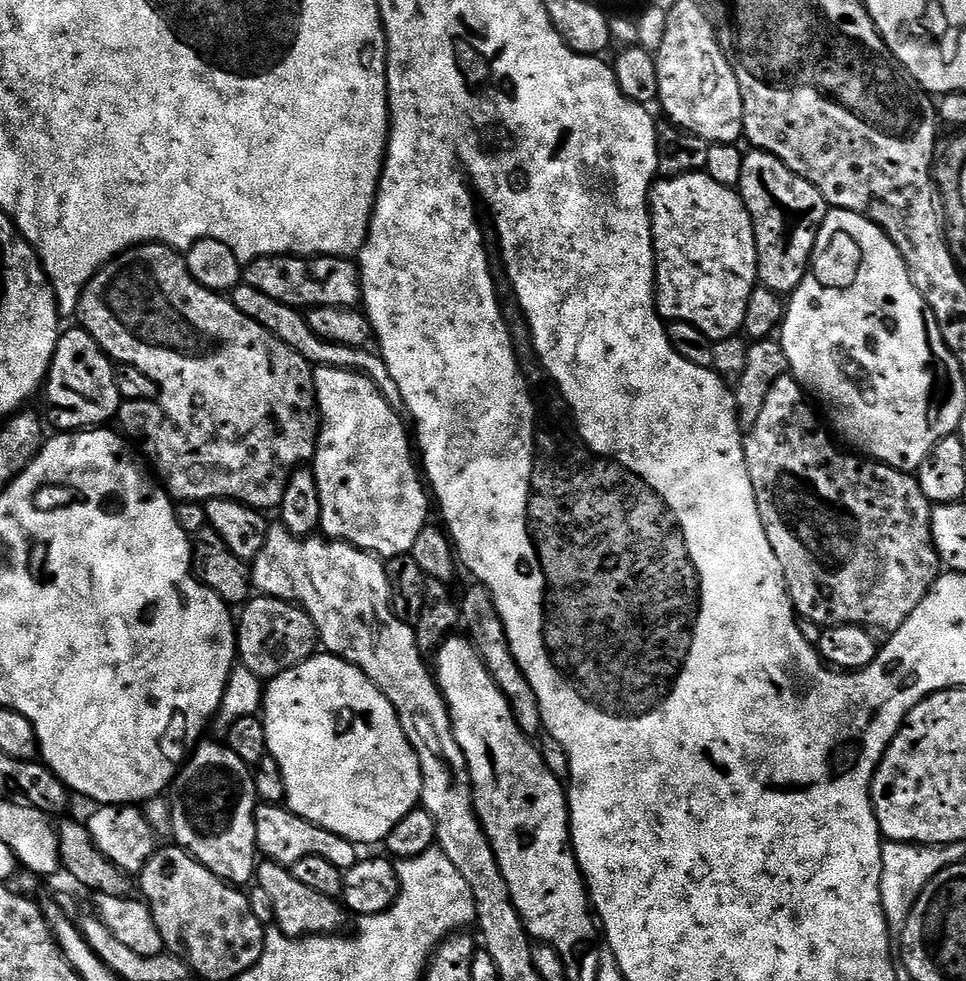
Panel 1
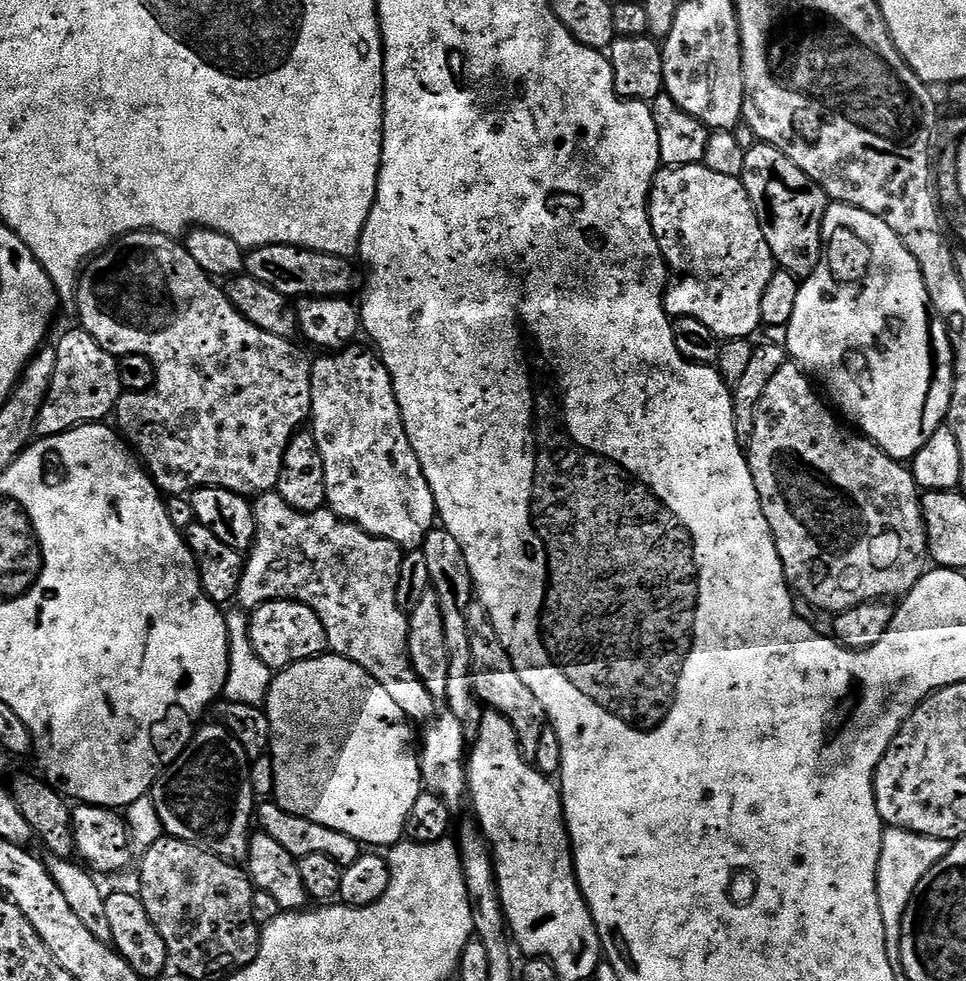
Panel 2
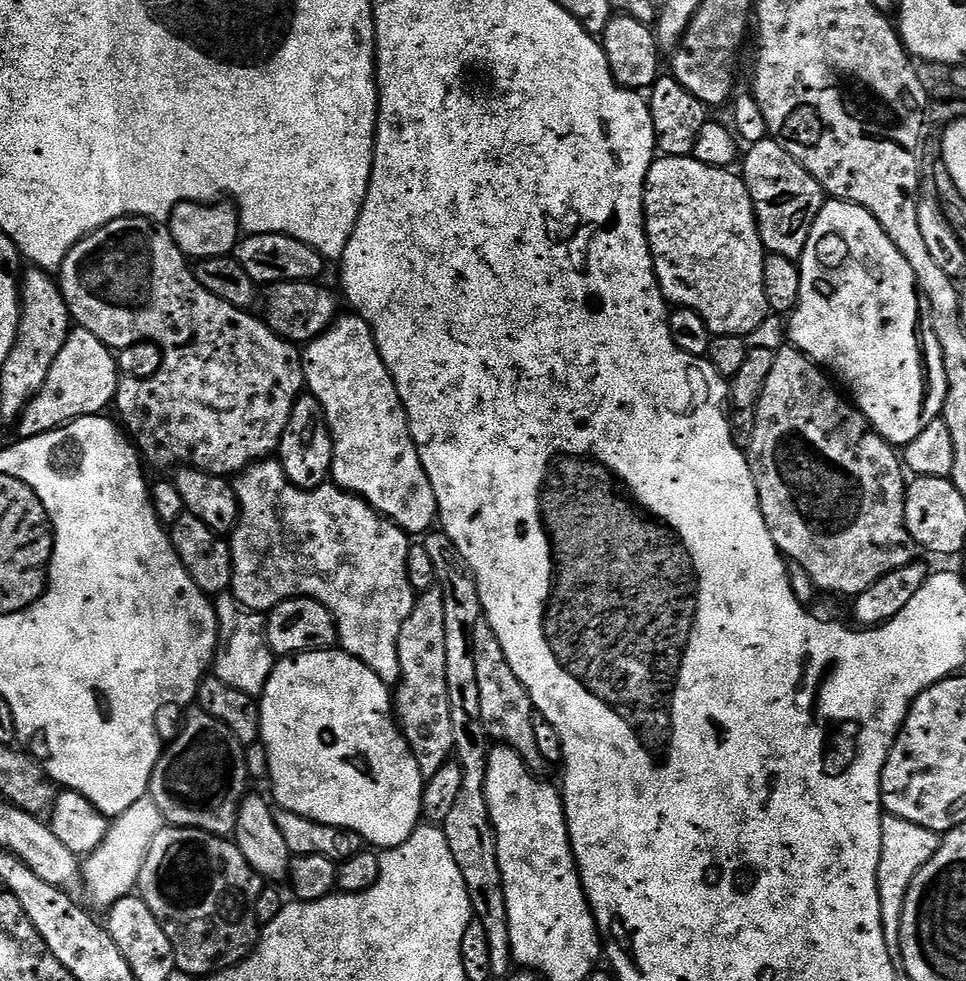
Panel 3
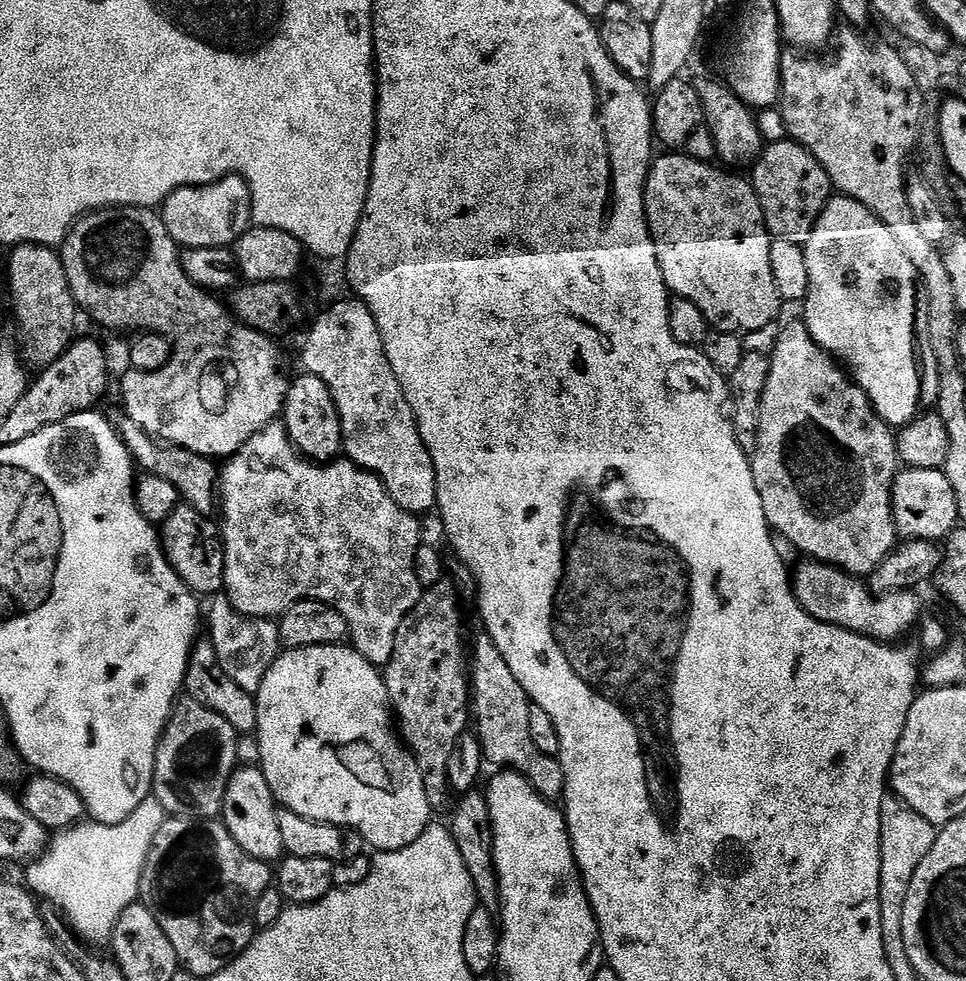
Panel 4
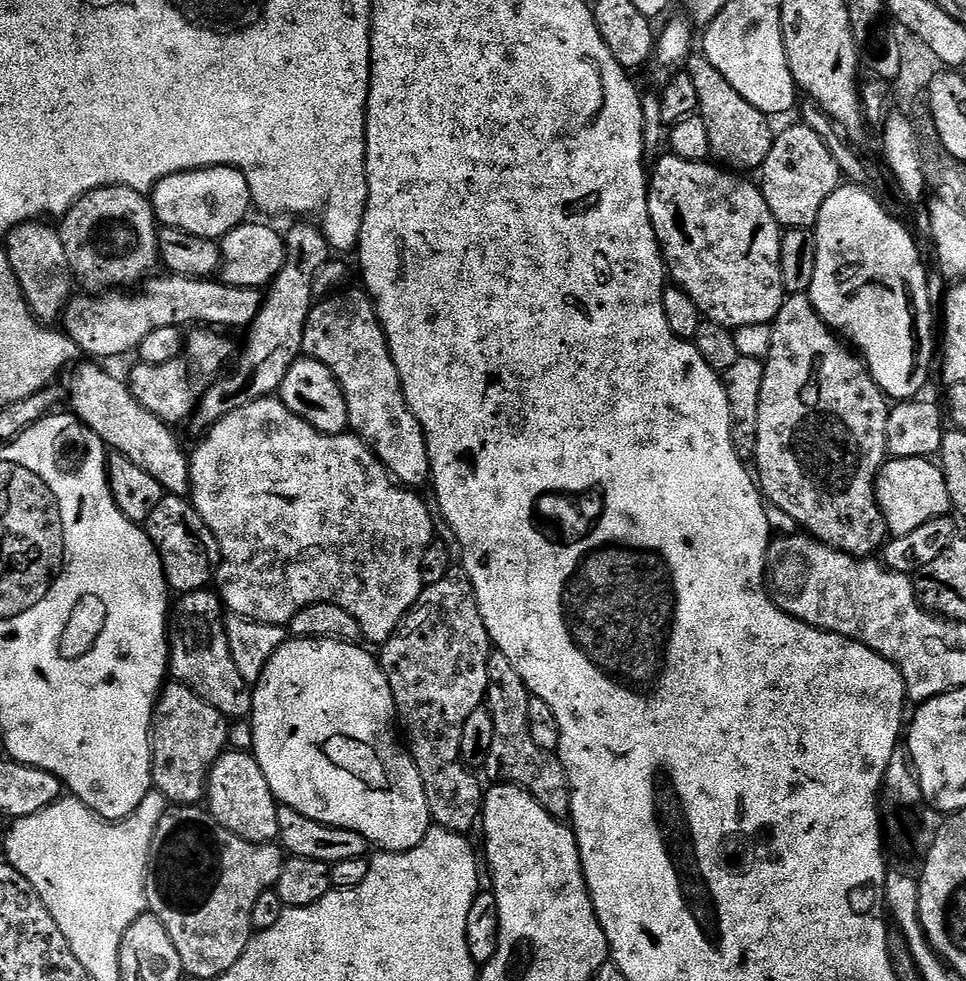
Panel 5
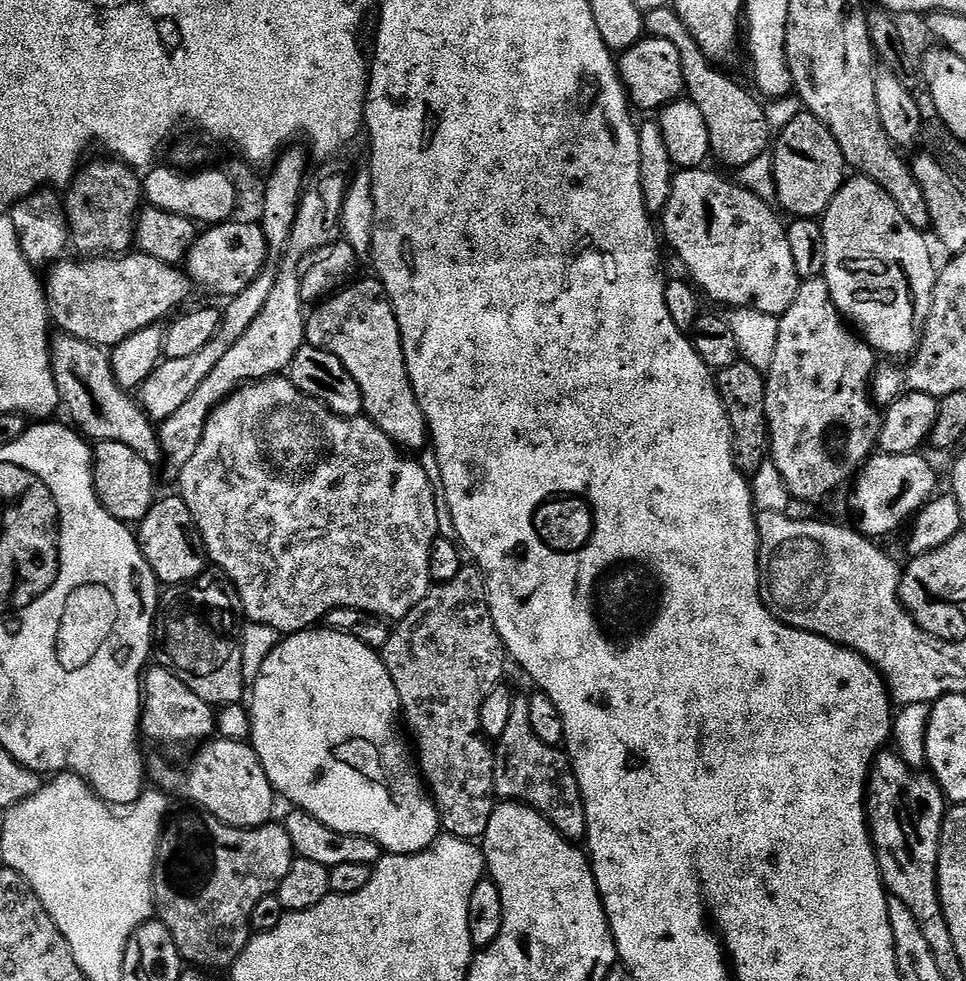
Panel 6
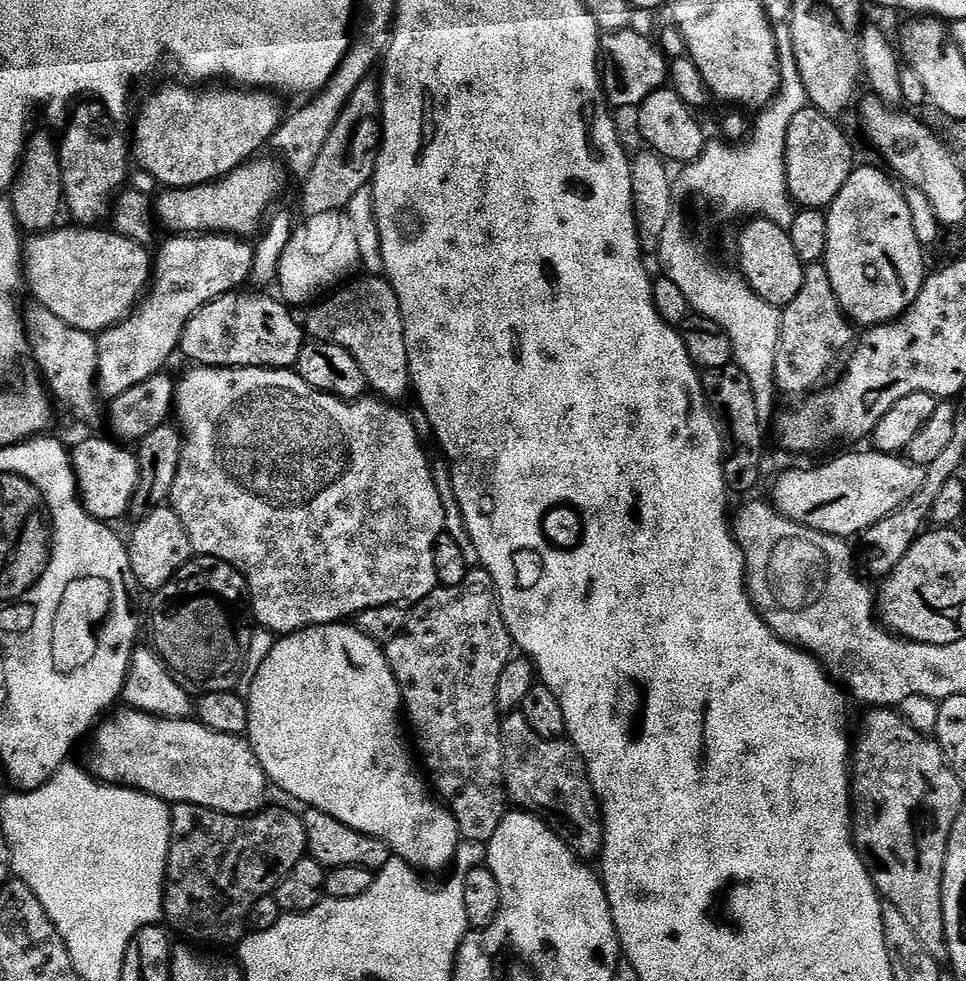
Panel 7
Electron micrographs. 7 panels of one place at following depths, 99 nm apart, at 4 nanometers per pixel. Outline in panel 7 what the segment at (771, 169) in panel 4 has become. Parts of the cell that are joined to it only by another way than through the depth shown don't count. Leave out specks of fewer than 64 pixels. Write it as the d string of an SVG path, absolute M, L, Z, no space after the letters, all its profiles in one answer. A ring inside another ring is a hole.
M806 107L800 111L790 122L790 130L786 130L786 178L788 189L792 199L796 201L801 209L815 208L817 210L827 209L828 205L838 198L838 190L846 186L846 178L850 178L854 161L852 161L852 144L844 137L844 132L839 128L837 121L824 112L814 107Z

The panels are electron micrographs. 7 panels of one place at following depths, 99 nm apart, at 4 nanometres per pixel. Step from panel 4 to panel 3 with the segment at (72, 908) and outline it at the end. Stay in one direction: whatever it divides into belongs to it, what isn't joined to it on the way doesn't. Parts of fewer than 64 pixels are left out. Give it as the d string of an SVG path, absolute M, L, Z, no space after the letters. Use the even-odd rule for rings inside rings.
M151 798L134 802L134 806L130 806L130 810L126 810L121 816L117 816L111 821L102 846L98 846L98 850L91 852L82 864L83 891L85 893L88 891L89 898L92 899L101 910L111 908L114 902L118 902L124 896L133 895L134 889L140 883L140 871L144 865L146 854L150 850L150 842L160 833L160 829L165 827L165 824L166 821L163 814L158 810L158 806L154 806Z

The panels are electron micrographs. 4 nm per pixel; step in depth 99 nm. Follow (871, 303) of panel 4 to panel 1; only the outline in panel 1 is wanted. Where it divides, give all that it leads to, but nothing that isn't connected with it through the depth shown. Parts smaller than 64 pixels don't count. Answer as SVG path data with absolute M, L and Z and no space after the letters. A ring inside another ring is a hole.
M834 208L829 211L828 217L822 222L816 245L812 251L808 272L802 278L802 282L797 286L796 291L791 293L786 304L784 322L778 329L780 345L782 350L786 350L788 372L800 383L801 388L817 405L820 403L824 407L824 412L828 415L829 421L827 420L827 423L830 425L831 431L841 441L844 439L846 443L853 444L853 446L848 446L855 449L857 453L876 460L880 464L888 464L891 468L897 468L900 472L915 473L930 454L930 450L934 450L936 443L944 437L943 434L935 433L931 429L932 419L929 414L930 394L928 393L928 384L932 384L932 392L934 392L934 384L936 384L938 376L942 374L942 368L945 365L939 364L939 366L926 368L926 360L924 360L924 364L918 362L918 364L912 366L912 324L922 322L920 303L923 301L919 290L916 289L910 278L906 262L900 257L898 246L894 246L894 242L890 242L887 234L874 221L869 220L867 216L859 216L850 210Z

